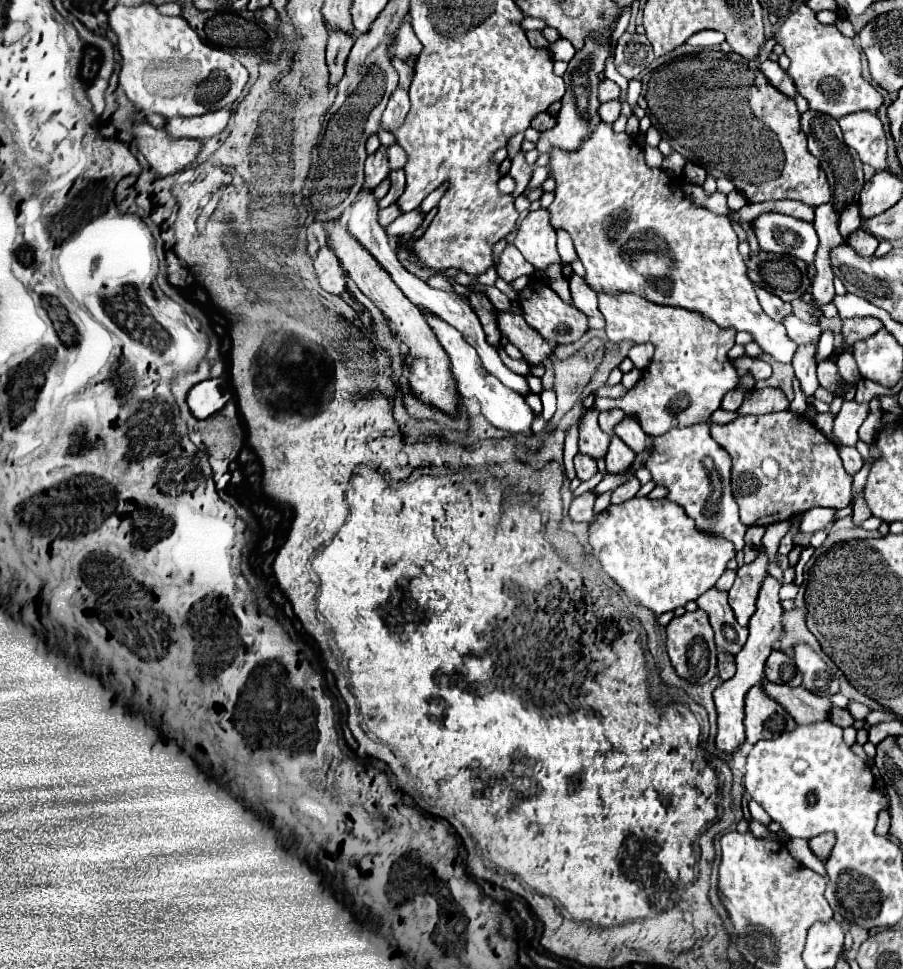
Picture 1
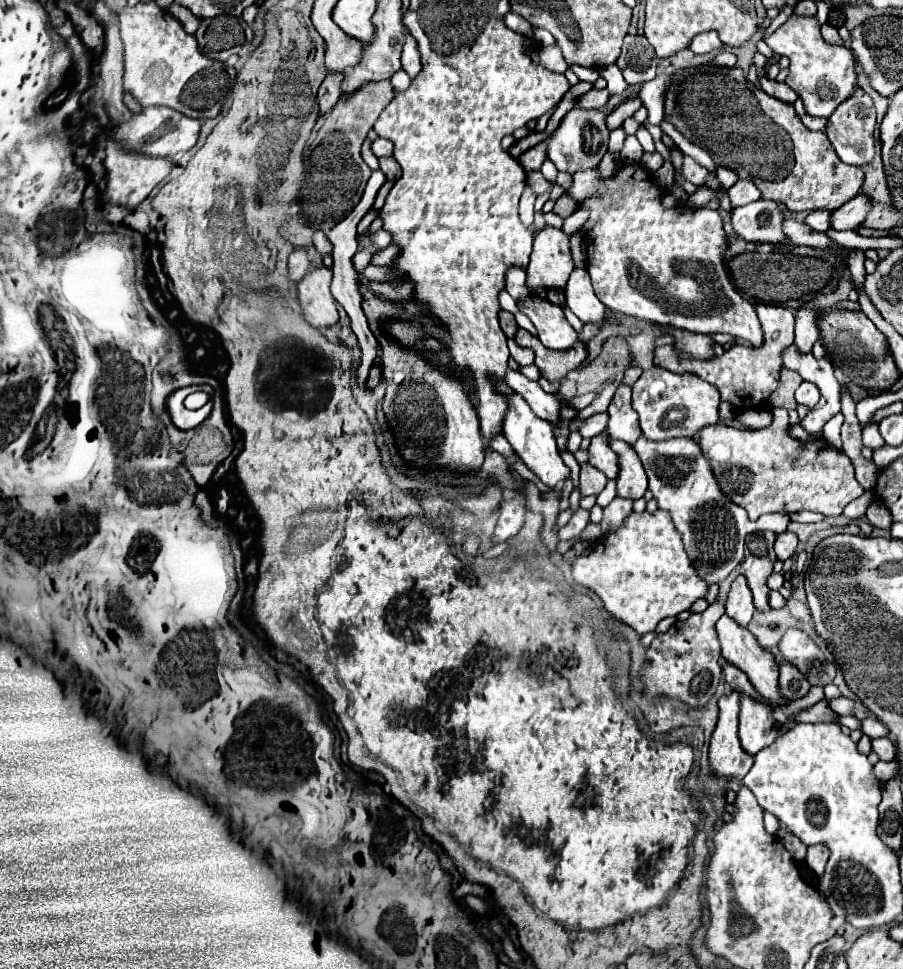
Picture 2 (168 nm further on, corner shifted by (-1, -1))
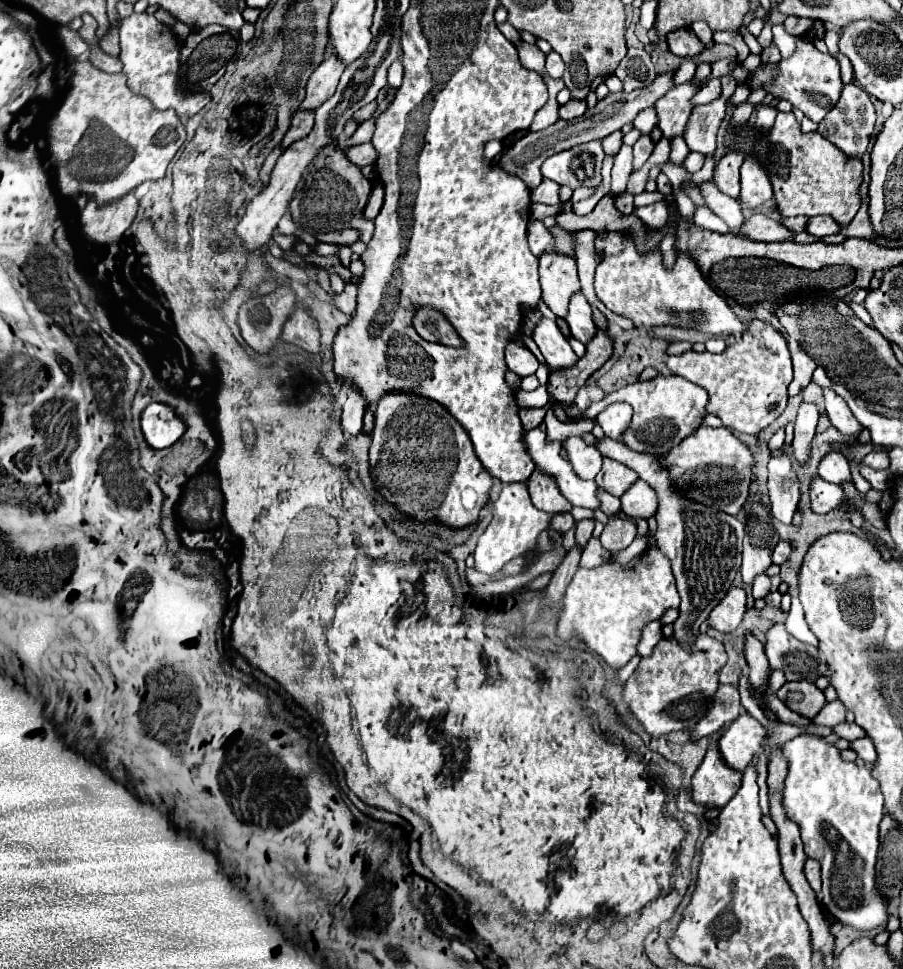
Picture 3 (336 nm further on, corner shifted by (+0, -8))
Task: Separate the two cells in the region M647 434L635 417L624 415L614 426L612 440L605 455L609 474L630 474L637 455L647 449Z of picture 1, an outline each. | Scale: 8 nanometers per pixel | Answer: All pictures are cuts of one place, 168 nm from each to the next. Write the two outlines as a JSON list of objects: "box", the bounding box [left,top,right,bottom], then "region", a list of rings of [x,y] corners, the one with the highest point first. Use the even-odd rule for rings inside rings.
[{"box":[613,415,647,455],"region":[[[624,415],[622,421],[614,426],[613,435],[618,436],[637,455],[647,449],[647,434],[642,430],[640,423],[635,420],[635,417]]]},{"box":[605,435,637,474],"region":[[[612,435],[610,446],[605,455],[606,469],[609,474],[630,474],[634,467],[637,454],[627,444],[624,444],[618,436]]]}]

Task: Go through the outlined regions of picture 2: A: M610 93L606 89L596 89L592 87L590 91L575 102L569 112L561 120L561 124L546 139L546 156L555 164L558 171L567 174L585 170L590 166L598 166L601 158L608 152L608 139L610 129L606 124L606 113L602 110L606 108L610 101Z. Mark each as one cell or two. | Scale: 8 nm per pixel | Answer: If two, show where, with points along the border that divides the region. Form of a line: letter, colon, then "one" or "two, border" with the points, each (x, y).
A: two, border (578, 99), (579, 104), (583, 107), (601, 110)

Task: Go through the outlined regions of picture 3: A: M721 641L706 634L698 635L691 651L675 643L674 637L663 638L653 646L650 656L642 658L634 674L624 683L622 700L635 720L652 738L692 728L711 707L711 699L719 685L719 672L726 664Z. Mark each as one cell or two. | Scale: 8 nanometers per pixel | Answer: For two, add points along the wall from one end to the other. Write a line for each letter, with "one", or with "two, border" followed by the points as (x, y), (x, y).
A: one

